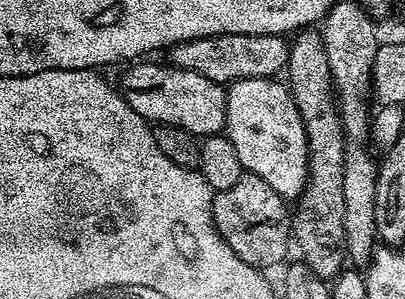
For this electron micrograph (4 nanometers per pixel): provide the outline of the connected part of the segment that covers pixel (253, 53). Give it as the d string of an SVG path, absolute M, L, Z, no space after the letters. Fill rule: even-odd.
M225 33L176 43L170 48L169 59L174 66L201 73L201 77L209 77L209 81L230 85L242 79L270 79L278 76L286 68L290 52L288 40L281 35Z

